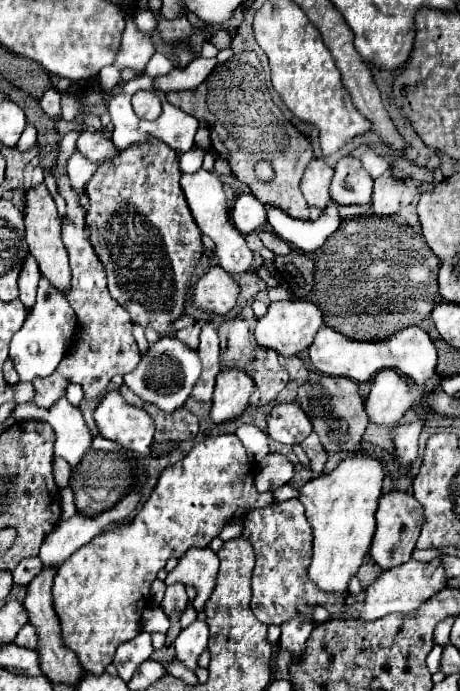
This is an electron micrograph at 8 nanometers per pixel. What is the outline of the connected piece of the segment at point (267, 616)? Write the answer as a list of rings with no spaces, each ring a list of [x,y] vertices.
[[[299,499],[273,503],[263,509],[251,509],[243,523],[243,535],[255,547],[257,563],[253,569],[251,609],[261,623],[281,625],[291,619],[297,609],[305,617],[311,617],[311,605],[325,605],[331,615],[339,615],[343,611],[345,599],[341,595],[331,595],[321,589],[317,591],[317,587],[307,579],[313,535]]]

